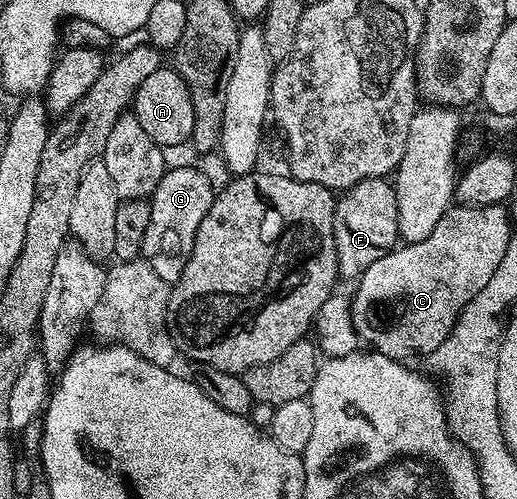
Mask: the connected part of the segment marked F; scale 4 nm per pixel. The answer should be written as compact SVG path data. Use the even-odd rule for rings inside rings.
M389 178L365 179L345 188L334 204L334 240L338 273L343 280L357 281L368 269L399 246L397 203L394 184Z

